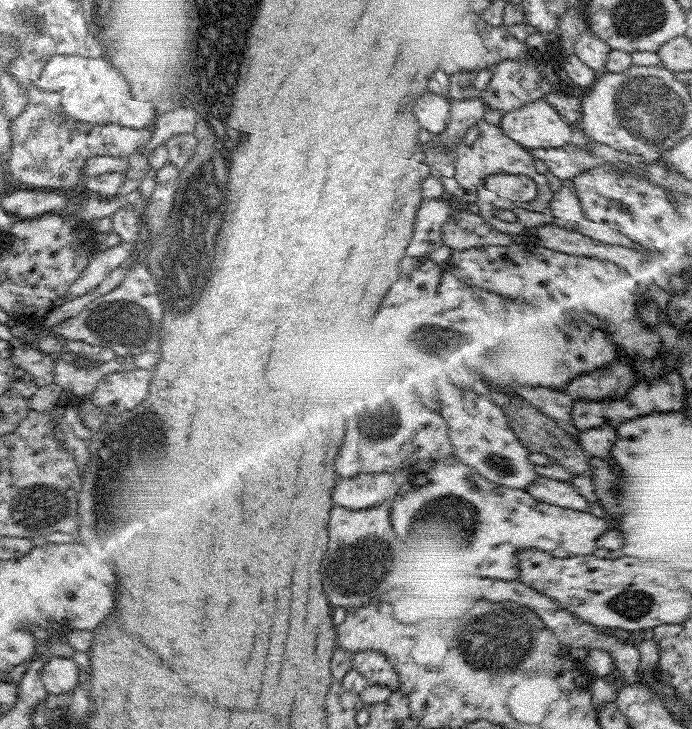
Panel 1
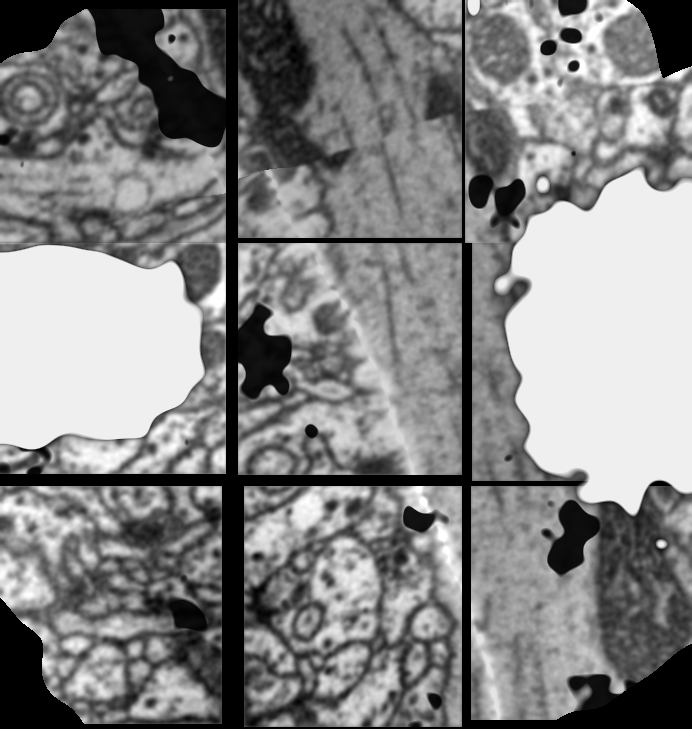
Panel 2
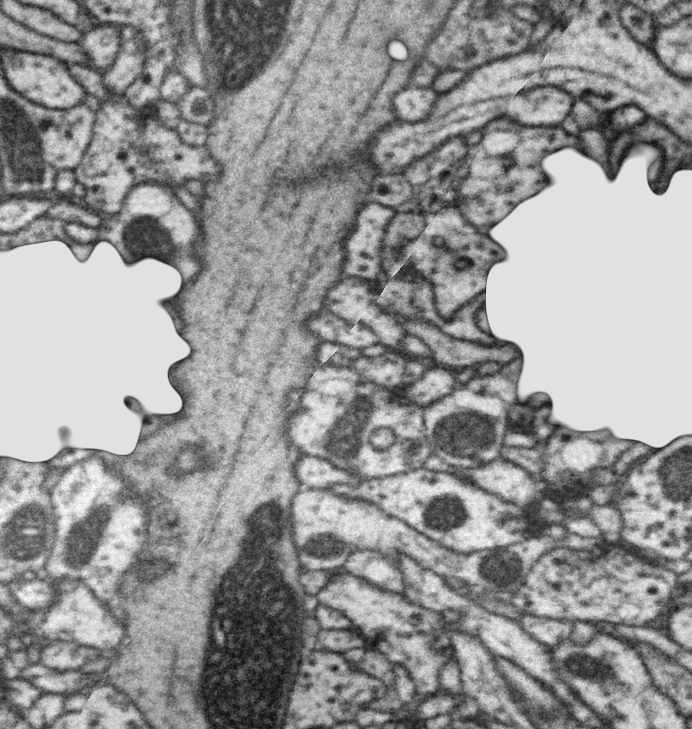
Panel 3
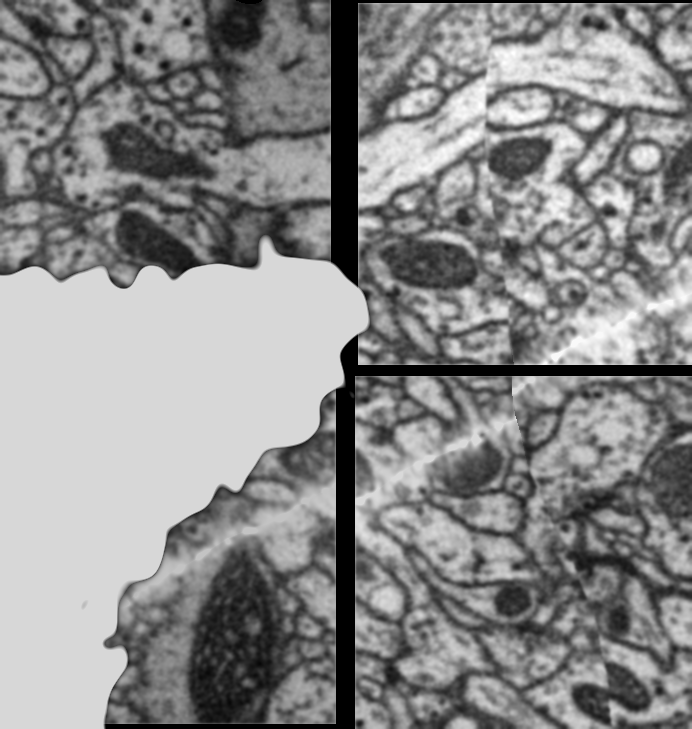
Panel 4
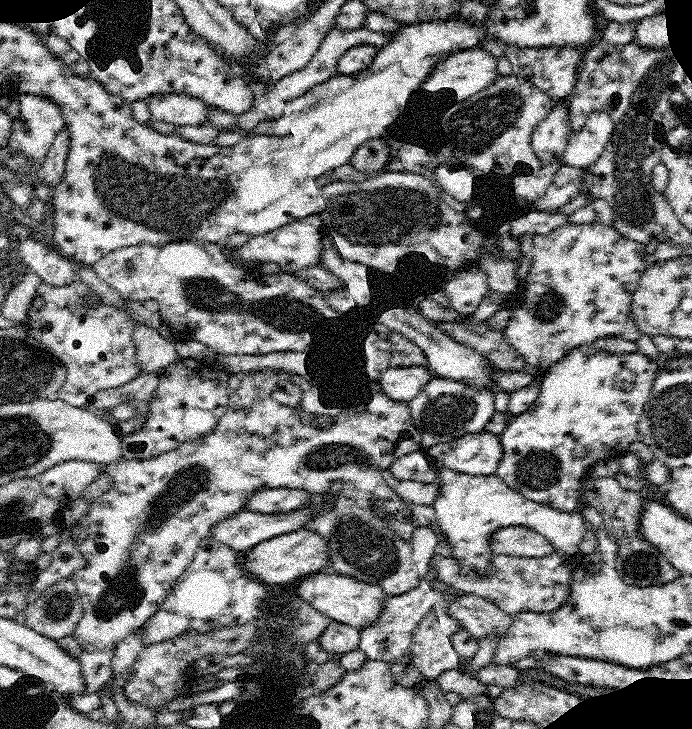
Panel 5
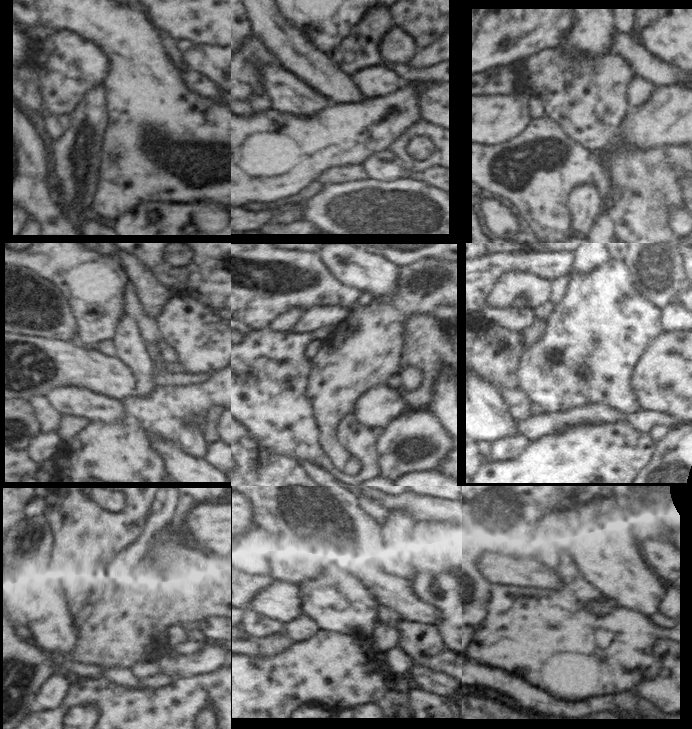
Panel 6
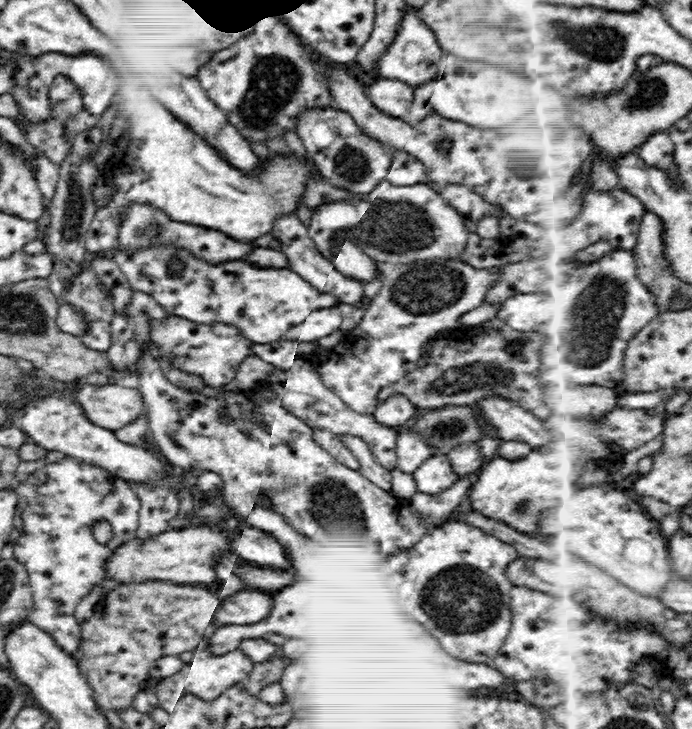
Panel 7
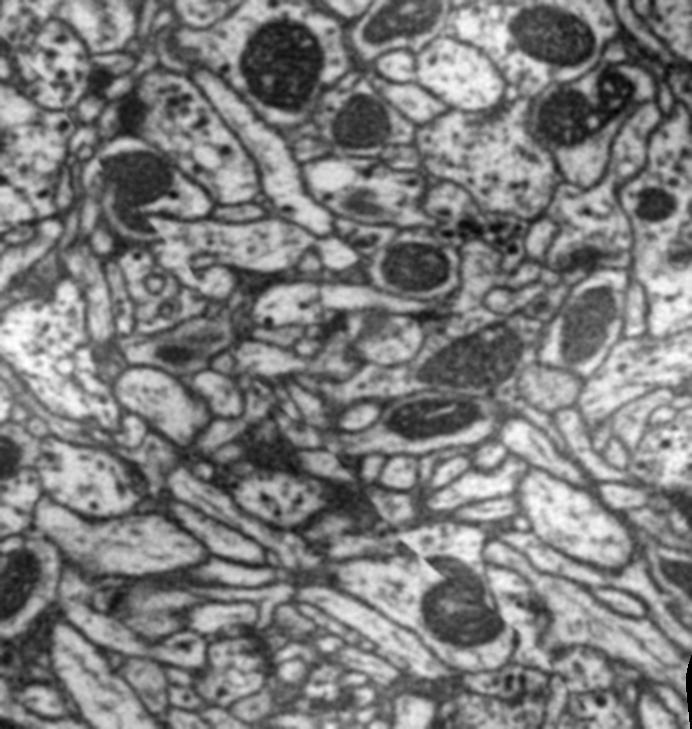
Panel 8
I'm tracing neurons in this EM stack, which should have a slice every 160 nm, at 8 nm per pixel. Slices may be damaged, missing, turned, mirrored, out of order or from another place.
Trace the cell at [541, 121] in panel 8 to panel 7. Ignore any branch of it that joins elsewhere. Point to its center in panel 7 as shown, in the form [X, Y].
[618, 124]

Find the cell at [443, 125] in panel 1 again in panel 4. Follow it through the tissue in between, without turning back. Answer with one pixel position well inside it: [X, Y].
[420, 102]

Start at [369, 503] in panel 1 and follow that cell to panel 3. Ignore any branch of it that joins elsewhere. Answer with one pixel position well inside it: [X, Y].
[319, 474]

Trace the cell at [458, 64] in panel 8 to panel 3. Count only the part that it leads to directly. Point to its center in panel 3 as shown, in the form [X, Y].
[546, 107]

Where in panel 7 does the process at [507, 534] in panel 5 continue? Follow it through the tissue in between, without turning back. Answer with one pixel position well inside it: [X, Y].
[605, 596]

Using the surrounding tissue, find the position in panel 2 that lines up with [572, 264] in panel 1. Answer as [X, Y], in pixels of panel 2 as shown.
[268, 567]

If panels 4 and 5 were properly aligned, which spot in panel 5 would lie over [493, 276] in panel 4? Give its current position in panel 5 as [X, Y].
[463, 221]

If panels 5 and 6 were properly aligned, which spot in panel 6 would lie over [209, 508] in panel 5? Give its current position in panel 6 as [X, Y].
[188, 459]

